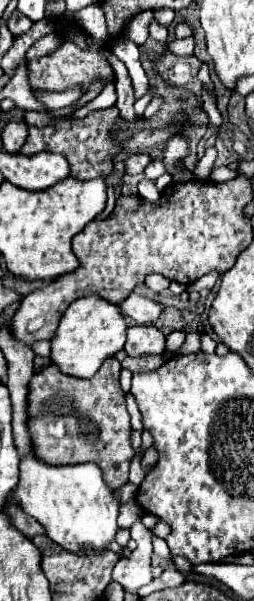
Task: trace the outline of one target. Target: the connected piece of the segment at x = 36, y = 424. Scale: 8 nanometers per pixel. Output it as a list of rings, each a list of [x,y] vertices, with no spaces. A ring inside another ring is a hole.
[[[110,357],[90,379],[74,379],[62,375],[54,365],[32,375],[30,389],[30,437],[36,455],[50,465],[96,463],[104,471],[104,479],[112,489],[128,483],[128,467],[134,457],[130,441],[130,415],[126,409],[126,393],[120,387],[122,365]]]

